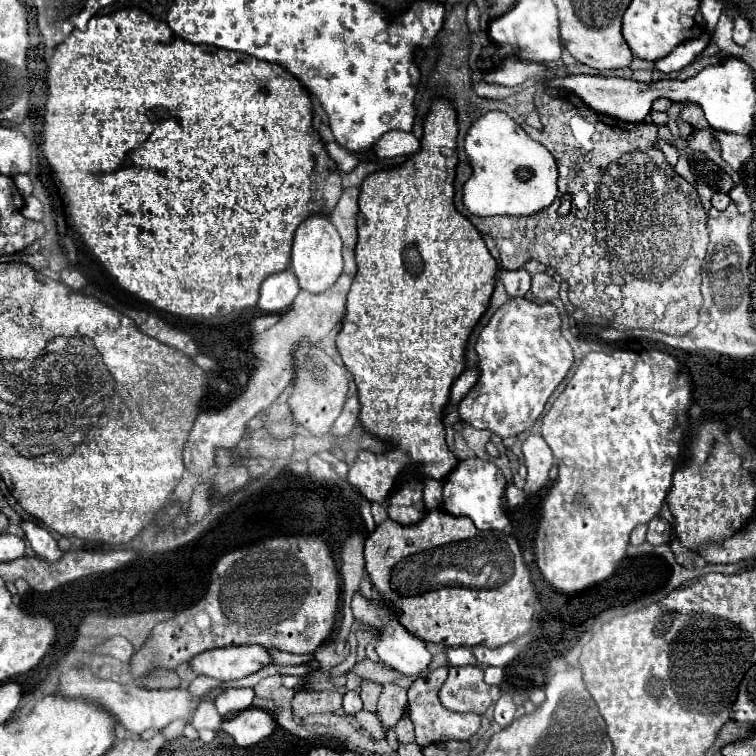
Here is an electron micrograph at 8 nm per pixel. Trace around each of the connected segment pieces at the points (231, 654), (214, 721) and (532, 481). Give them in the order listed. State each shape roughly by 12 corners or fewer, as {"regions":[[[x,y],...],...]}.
{"regions":[[[264,645],[204,651],[190,661],[198,675],[228,683],[270,663]],[[208,701],[198,707],[192,725],[196,729],[220,729],[222,717]],[[540,435],[522,445],[528,479],[524,491],[538,493],[548,485],[554,463],[552,451]]]}

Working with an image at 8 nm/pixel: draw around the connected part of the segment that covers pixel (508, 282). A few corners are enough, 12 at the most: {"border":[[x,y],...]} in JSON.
{"border":[[526,269],[500,275],[510,297],[524,297],[530,289]]}

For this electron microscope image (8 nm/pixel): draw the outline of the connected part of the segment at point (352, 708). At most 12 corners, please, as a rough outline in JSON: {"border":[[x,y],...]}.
{"border":[[356,691],[344,693],[344,711],[348,715],[362,709],[362,699]]}

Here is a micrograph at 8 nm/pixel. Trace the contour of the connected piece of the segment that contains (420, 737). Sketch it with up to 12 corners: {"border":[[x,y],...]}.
{"border":[[448,669],[418,677],[408,689],[416,743],[468,741],[480,715],[454,713],[438,691]]}

